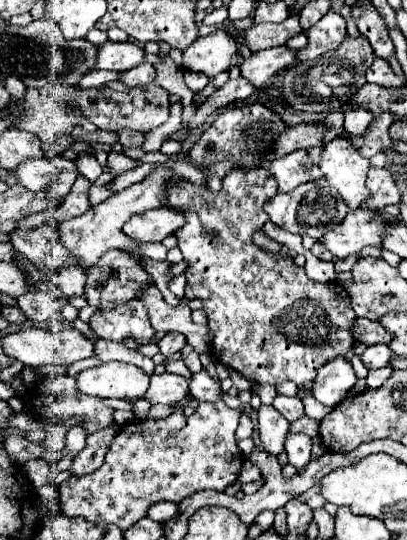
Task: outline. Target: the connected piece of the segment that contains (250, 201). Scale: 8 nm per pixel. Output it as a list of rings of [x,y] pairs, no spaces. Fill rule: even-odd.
[[[230,171],[236,175],[224,177],[224,189],[212,193],[192,183],[184,183],[180,189],[172,189],[166,205],[178,207],[186,213],[186,225],[178,229],[178,247],[184,259],[190,263],[186,271],[186,297],[200,299],[208,315],[208,327],[214,333],[212,353],[214,357],[238,371],[254,385],[278,385],[294,381],[298,387],[308,387],[316,369],[338,355],[346,355],[354,343],[352,327],[356,313],[350,305],[350,295],[338,283],[318,283],[308,279],[304,267],[298,267],[292,257],[276,257],[252,243],[252,235],[268,219],[262,217],[264,203],[278,193],[278,183],[264,171]]]

